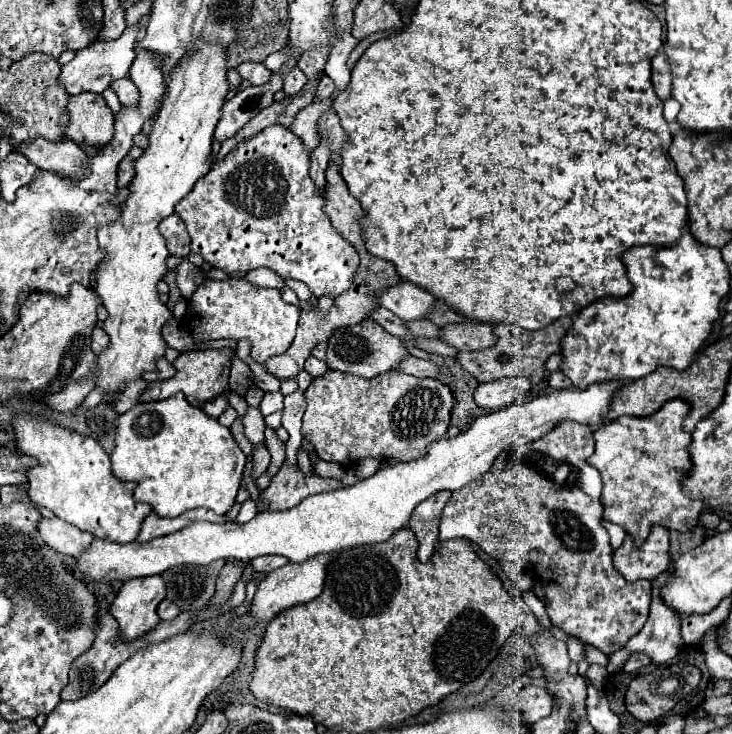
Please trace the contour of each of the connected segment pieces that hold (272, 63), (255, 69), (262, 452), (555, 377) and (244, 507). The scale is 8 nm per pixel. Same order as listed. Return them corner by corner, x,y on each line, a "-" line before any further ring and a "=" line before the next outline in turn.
279,50
277,54
269,54
263,64
265,64
269,70
279,70
279,68
283,68
283,66
287,64
287,60
289,60
289,58
287,58
287,52
285,52
285,50
=
245,62
237,70
239,70
241,78
247,78
253,86
255,84
265,84
269,80
269,76
271,76
271,72
261,62
=
265,444
253,446
253,478
259,478
267,470
269,460
271,460
271,456
269,456
=
551,372
551,376
549,376
549,386
555,388
555,390
563,390
563,388
571,388
573,384
571,384
571,380
569,380
565,374
561,374
561,372
=
249,498
249,500
245,500
243,504
241,504
241,510
239,510
239,516
237,516
237,522
249,522
253,516
257,514
257,504

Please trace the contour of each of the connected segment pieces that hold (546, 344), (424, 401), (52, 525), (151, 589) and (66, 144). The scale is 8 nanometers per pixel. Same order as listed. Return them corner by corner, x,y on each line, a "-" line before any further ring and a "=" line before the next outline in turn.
561,318
561,320
555,320
551,326
535,330
535,332
525,330
517,324
497,324
493,328
493,332
497,336
495,346
485,348
485,350
477,350
477,352
457,352
455,358
479,382
491,382
491,380
503,378
503,376
525,376
527,380
537,384
543,378
545,360
551,354
559,352
559,340
565,336
571,322
573,322
571,318
=
327,370
323,376
313,378
311,386
305,390
307,410
303,416
303,438
313,446
317,456
327,462
337,462
341,466
359,462
363,458
397,460
411,462
427,454
427,446
441,440
449,428
449,412
453,408
453,392
447,384
435,378
415,378
399,370
379,374
375,378
361,378
337,370
=
43,518
39,520
37,530
47,546
73,558
79,556
83,550
87,550
89,544
93,542
91,534
81,532
79,528
71,526
69,522
63,522
61,518
51,518
51,520
=
161,576
133,578
123,582
109,612
121,626
123,640
135,640
157,626
157,606
165,598
165,582
=
35,138
33,142
19,144
17,152
21,152
29,162
37,164
37,168
41,170
57,172
71,178
81,178
87,174
87,156
71,140
49,142
45,138

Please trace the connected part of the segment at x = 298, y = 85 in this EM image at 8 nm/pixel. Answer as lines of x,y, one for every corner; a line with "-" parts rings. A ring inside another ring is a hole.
293,66
293,68
287,68
287,72
283,72
283,90
287,96
293,96
297,92
301,92
301,88
307,84
307,78
303,76
301,68

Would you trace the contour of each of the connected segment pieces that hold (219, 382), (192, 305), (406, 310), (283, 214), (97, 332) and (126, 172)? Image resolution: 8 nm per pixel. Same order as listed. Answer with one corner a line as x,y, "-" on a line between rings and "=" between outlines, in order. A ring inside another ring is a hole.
221,348
221,350
191,350
191,352
183,352
175,362
175,376
169,380
157,380
157,382
149,382
147,388
143,390
143,394
139,396
139,402
157,402
157,400
165,400
169,396
173,396
175,392
183,392
187,396
187,402
191,406
203,406
205,402
227,394
229,392
229,370
231,370
231,358
233,358
233,350
229,348
=
245,278
229,280
203,280
189,298
189,310
185,324
195,344
215,338
235,338
251,342
251,358
257,364
265,364
269,358
283,354
293,338
299,322
299,306
291,306
281,300
275,288
257,288
=
401,280
399,284
389,286
381,294
377,294
377,302
379,306
391,310
407,322
425,318
431,312
435,298
427,290
421,290
415,284
=
273,124
257,132
245,142
239,142
225,158
213,162
211,172
197,180
195,188
175,206
175,212
185,222
191,236
191,252
199,254
207,264
227,274
249,272
255,268
271,268
281,278
301,280
309,286
313,296
339,296
345,292
359,266
355,248
333,228
329,216
323,212
323,198
309,178
309,152
303,148
289,128
=
95,328
95,330
93,330
93,344
91,344
93,352
95,352
95,354
101,354
107,346
109,346
109,336
105,334
103,328
=
131,158
121,160
121,164
119,164
119,176
117,176
117,186
119,186
119,188
125,188
125,186
131,182
133,176
135,176
133,160
131,160

